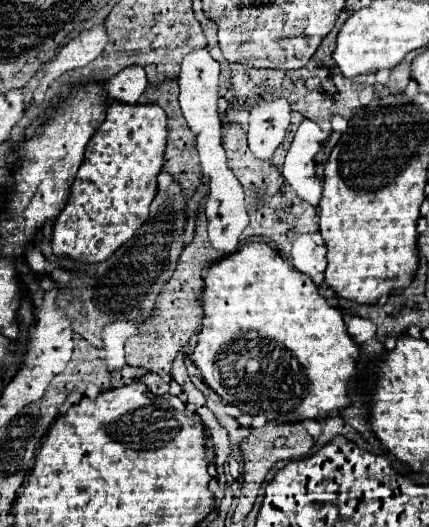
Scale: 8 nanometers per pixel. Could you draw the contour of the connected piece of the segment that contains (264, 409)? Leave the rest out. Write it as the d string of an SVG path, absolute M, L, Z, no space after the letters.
M245 243L239 251L205 269L203 279L205 317L191 361L223 401L249 415L263 413L269 421L323 419L351 405L347 389L349 381L357 379L359 347L347 333L341 311L319 295L317 285L307 275L293 269L267 243Z

